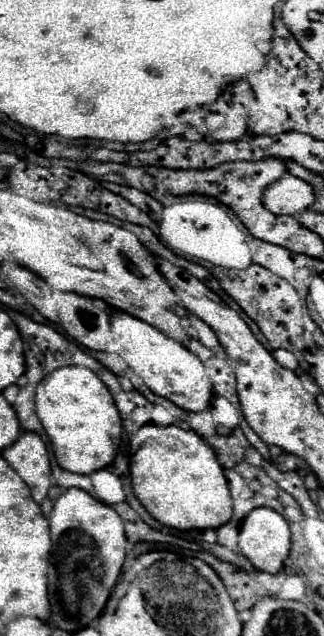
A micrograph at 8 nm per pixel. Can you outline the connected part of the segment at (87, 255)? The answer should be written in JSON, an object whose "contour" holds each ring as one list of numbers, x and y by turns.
{"contour":[[80,243,80,249,78,249,78,255,74,255,72,259,74,259,74,261,72,261,74,265,86,267,86,269,104,269,102,263,100,263,100,261,98,261,82,243]]}

